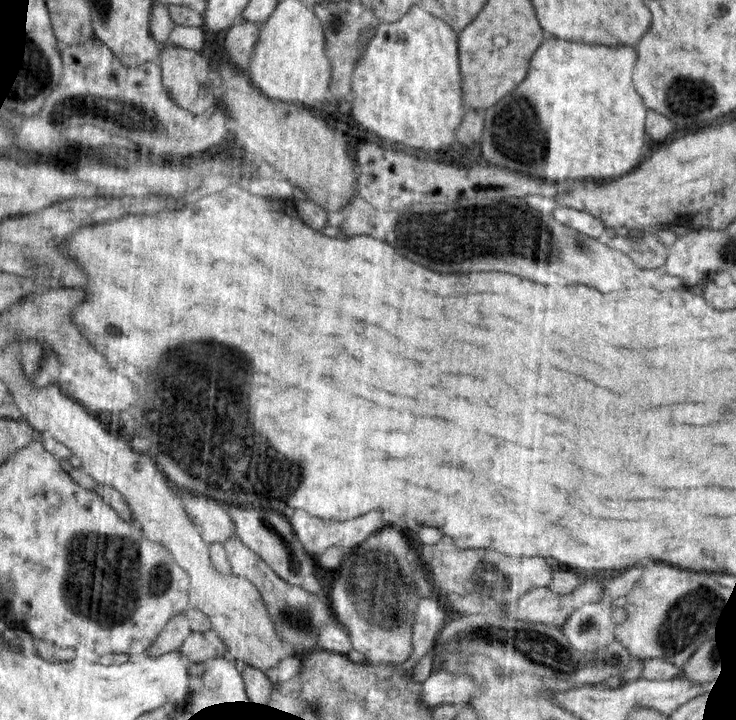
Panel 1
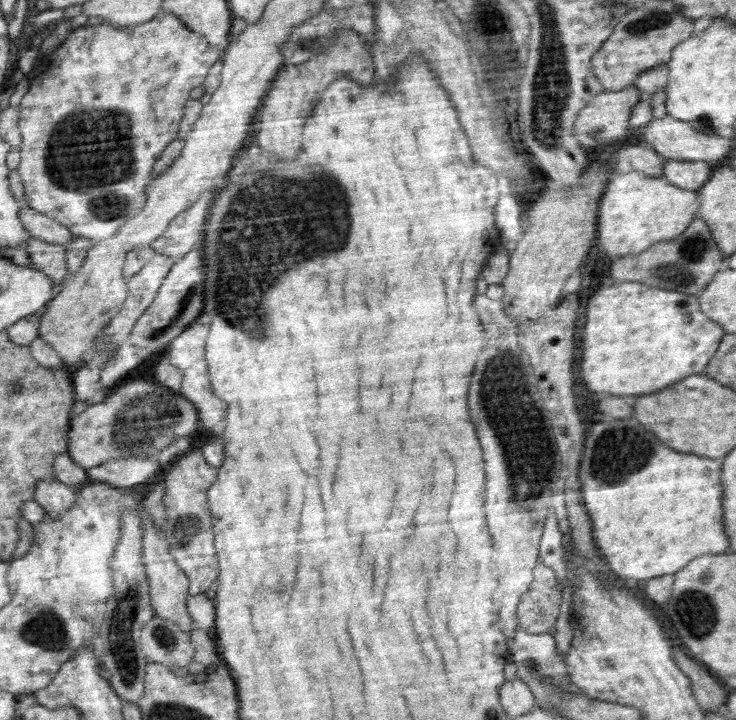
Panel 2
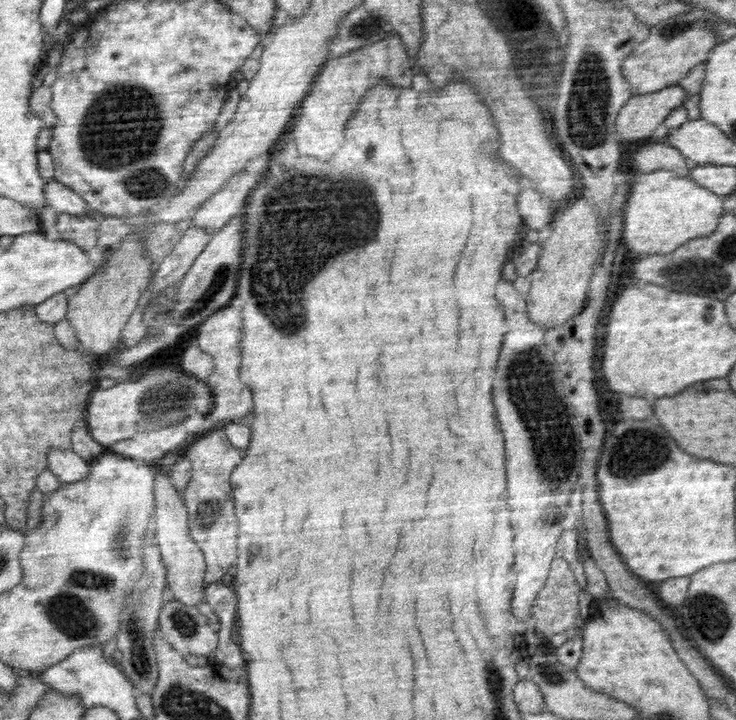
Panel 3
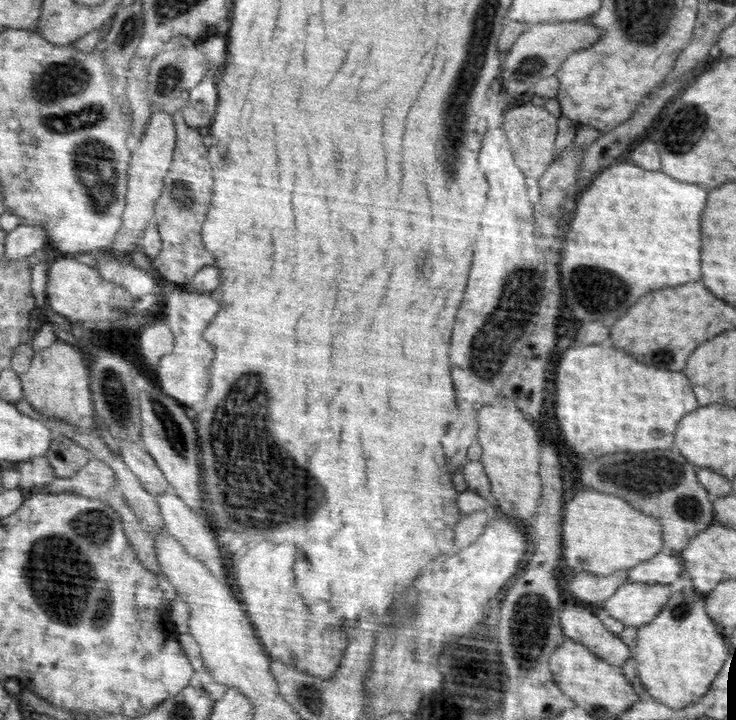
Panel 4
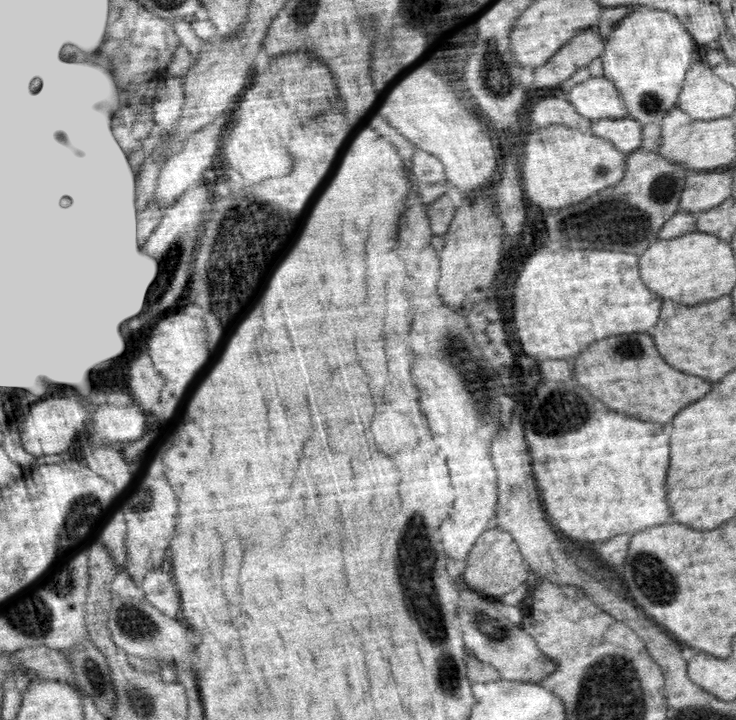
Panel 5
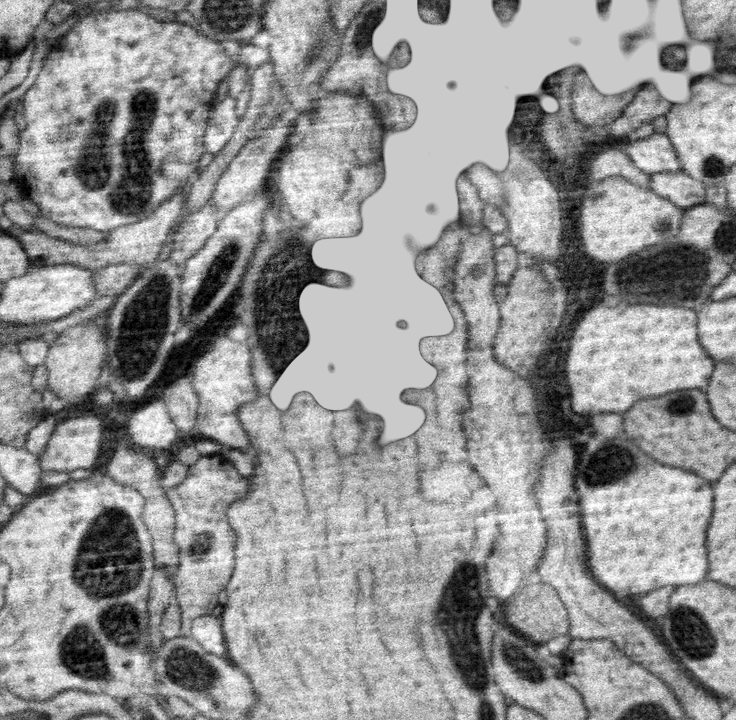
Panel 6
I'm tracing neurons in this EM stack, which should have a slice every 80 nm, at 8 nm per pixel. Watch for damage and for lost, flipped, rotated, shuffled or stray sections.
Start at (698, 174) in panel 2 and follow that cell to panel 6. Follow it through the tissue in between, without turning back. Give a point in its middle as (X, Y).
(682, 189)

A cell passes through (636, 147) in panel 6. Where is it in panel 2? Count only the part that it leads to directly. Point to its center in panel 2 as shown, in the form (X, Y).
(676, 140)

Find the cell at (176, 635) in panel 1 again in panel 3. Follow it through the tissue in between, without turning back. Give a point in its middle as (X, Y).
(60, 197)

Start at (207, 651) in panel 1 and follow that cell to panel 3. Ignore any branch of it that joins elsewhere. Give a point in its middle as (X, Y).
(84, 232)

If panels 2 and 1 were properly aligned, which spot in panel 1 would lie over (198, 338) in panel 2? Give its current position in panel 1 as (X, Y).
(308, 520)

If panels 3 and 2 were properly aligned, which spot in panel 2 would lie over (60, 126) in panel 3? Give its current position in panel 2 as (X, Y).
(24, 150)

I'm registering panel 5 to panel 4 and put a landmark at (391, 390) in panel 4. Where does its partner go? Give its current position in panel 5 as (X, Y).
(353, 305)

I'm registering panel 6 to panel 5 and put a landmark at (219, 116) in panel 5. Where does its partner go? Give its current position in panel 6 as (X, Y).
(268, 141)

